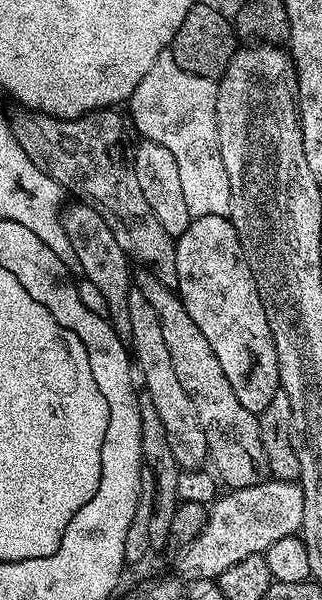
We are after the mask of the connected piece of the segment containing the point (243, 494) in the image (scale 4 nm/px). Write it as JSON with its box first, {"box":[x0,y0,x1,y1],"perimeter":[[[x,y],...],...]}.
{"box":[177,479,304,581],"perimeter":[[[267,479],[259,485],[232,489],[223,494],[223,497],[215,503],[214,509],[212,505],[209,510],[204,531],[200,531],[200,535],[192,543],[181,546],[179,553],[182,554],[178,557],[177,572],[191,581],[214,581],[221,573],[228,571],[228,567],[248,559],[254,553],[265,554],[266,549],[272,547],[272,543],[285,537],[295,536],[302,528],[304,495],[298,481]]]}

